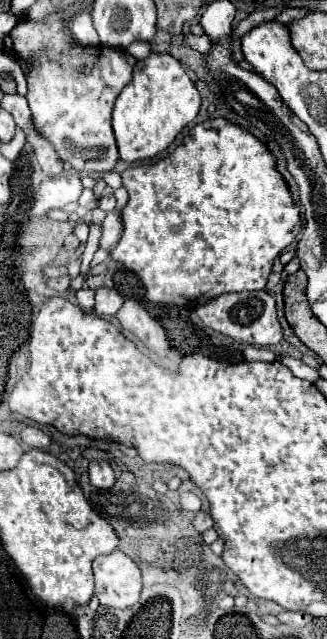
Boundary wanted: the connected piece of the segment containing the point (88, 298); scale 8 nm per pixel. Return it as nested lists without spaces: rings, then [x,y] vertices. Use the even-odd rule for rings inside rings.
[[[81,288],[81,290],[75,292],[75,298],[77,298],[77,302],[79,302],[81,308],[85,308],[85,310],[93,310],[93,304],[95,304],[95,292],[93,292],[93,290],[89,290],[89,288]]]

